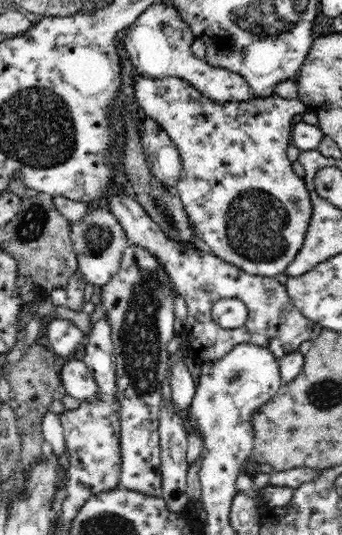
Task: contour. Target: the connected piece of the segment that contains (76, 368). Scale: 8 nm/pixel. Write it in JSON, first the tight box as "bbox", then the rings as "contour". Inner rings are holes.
{"bbox":[59,358,98,402],"contour":[[[68,358],[59,371],[61,383],[66,388],[67,395],[80,402],[94,399],[98,395],[98,385],[95,384],[94,376],[90,375],[90,370],[83,360]]]}

